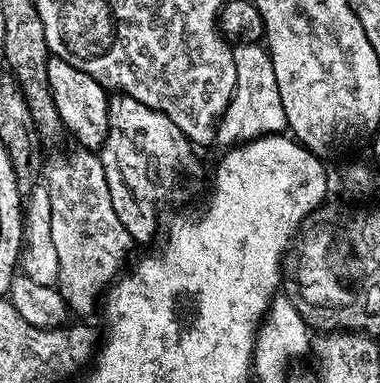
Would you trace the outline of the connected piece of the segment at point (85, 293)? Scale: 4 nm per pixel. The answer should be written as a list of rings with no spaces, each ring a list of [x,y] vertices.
[[[75,149],[54,163],[51,161],[44,171],[44,185],[52,200],[52,245],[56,247],[56,256],[60,260],[57,287],[71,315],[93,312],[94,301],[98,297],[99,301],[111,283],[123,273],[122,265],[130,254],[130,246],[132,247],[128,228],[120,224],[120,216],[116,216],[116,208],[112,208],[112,195],[108,193],[108,180],[104,176],[101,157],[93,150]]]

